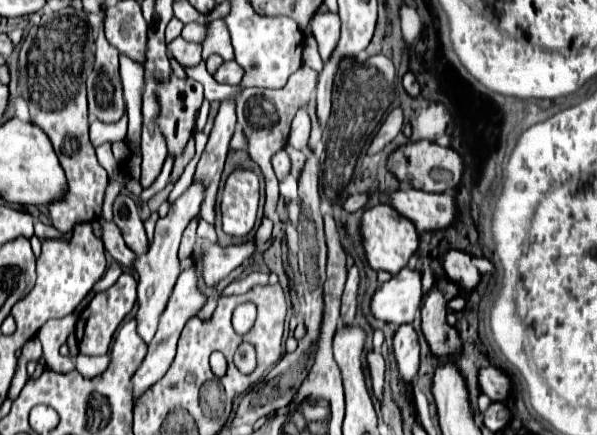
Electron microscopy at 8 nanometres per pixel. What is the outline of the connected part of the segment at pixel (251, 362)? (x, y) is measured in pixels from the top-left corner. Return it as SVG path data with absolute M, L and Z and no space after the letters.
M243 341L243 343L237 347L233 361L235 361L235 367L237 367L241 373L245 373L245 375L253 373L255 367L257 367L255 347L253 347L251 343L245 343L245 341Z

